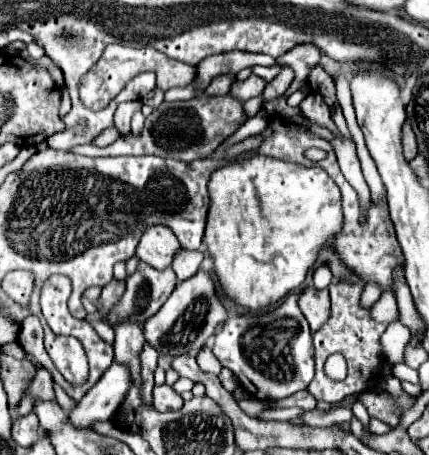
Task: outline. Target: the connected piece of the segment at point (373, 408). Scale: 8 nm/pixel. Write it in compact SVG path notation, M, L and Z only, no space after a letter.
M364 392L360 394L360 402L366 406L370 418L378 418L386 422L388 426L398 424L398 414L402 412L394 400L388 400L388 394L376 394L376 392Z

